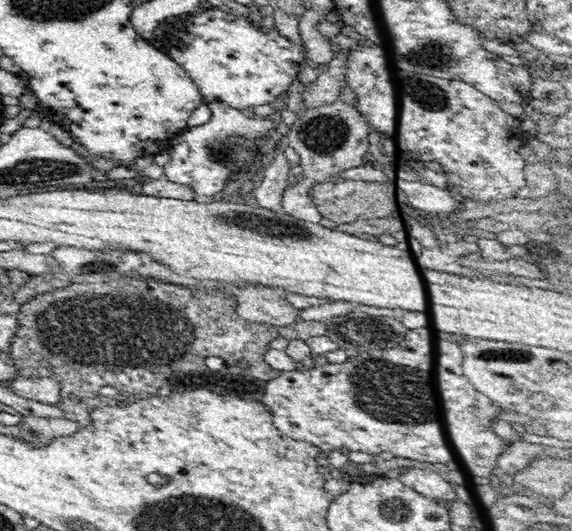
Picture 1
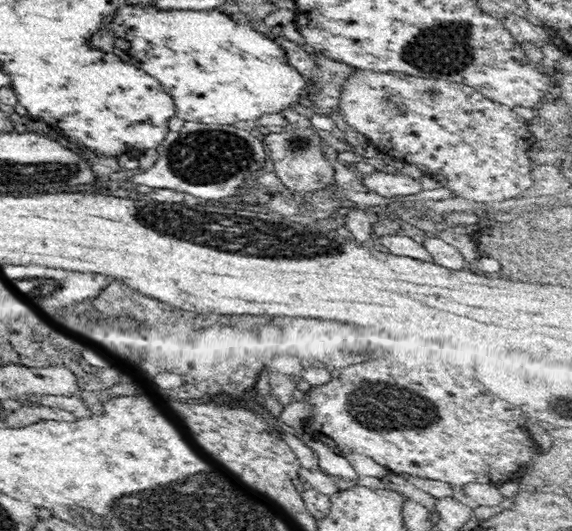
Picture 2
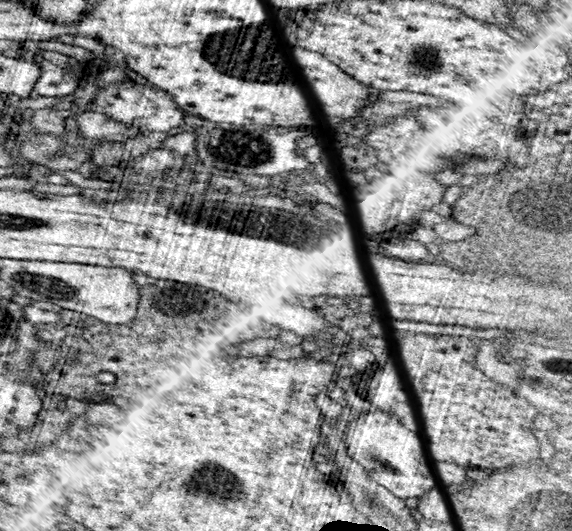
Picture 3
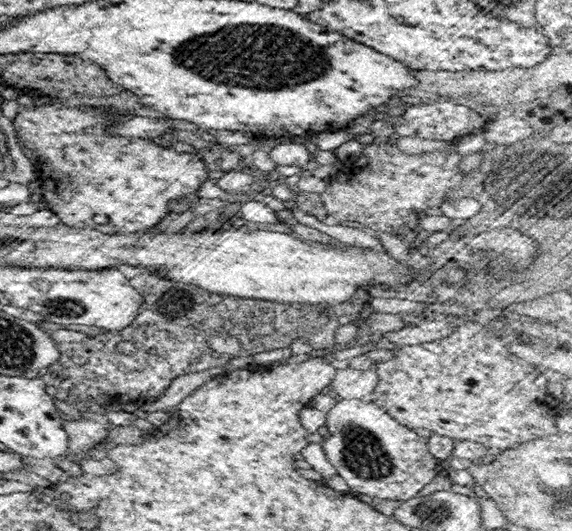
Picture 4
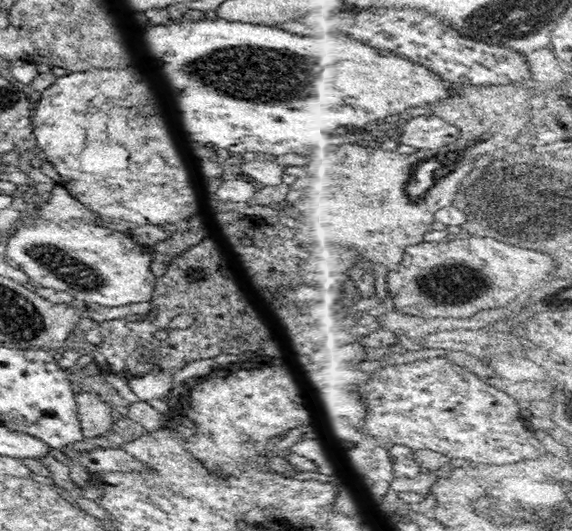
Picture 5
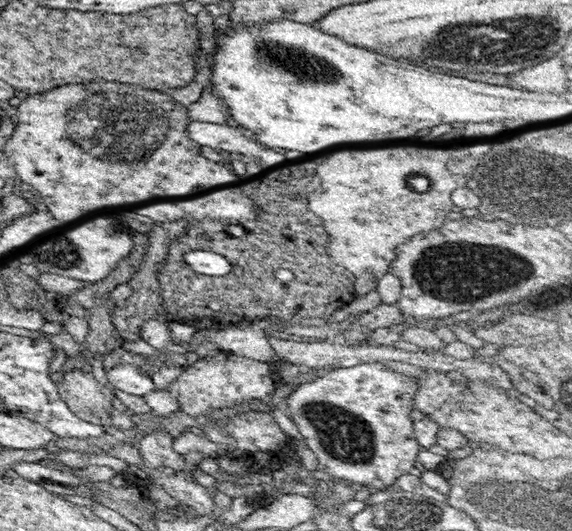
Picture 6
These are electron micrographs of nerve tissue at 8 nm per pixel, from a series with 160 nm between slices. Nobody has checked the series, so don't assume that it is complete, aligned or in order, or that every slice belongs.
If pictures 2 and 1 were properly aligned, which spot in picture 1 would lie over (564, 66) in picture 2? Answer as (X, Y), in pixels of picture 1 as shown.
(561, 67)

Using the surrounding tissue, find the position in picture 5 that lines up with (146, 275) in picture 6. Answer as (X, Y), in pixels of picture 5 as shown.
(171, 285)

